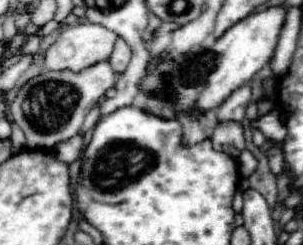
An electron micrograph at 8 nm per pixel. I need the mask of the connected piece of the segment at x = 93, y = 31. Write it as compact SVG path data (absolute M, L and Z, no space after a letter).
M70 25L46 51L46 69L80 71L110 57L118 35L100 25Z

